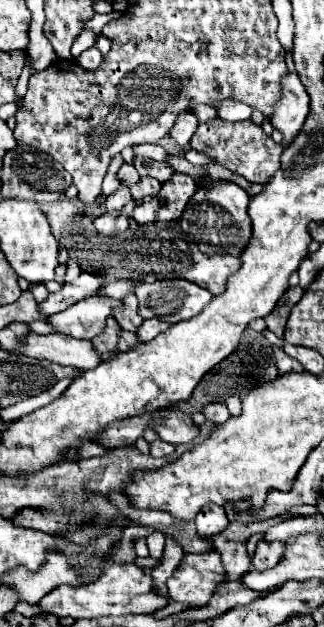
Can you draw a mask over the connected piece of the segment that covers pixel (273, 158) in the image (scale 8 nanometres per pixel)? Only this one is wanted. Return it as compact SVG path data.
M221 118L199 124L189 146L201 154L207 154L217 164L233 164L235 174L241 174L249 182L257 182L257 184L267 184L267 180L271 180L271 176L279 170L279 158L285 148L283 144L273 142L273 138L267 136L251 120L227 122Z

